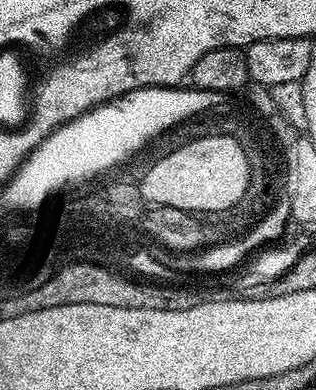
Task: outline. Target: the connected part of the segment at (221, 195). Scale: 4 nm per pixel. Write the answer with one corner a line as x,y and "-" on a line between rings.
204,139
202,143
176,150
160,162
145,179
145,195
160,200
177,213
184,207
214,207
219,213
224,205
233,200
241,203
246,198
248,179
247,157
239,144
229,143
229,139

